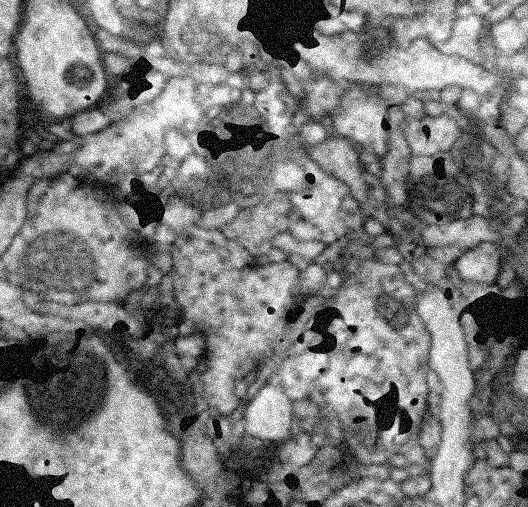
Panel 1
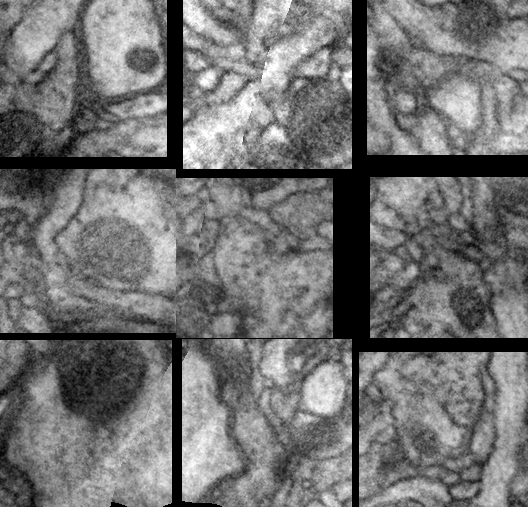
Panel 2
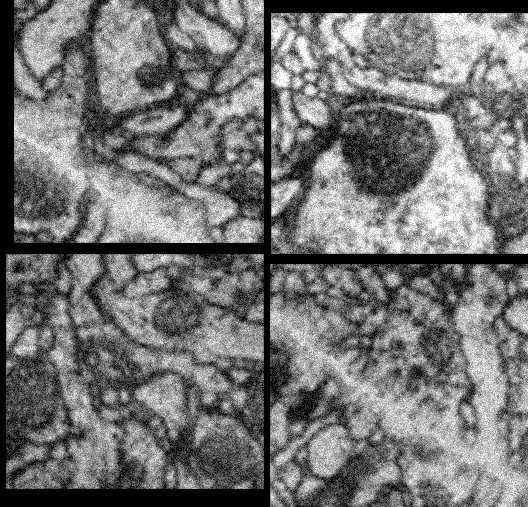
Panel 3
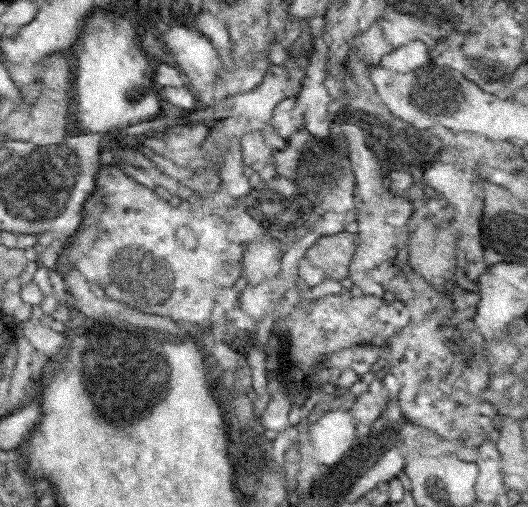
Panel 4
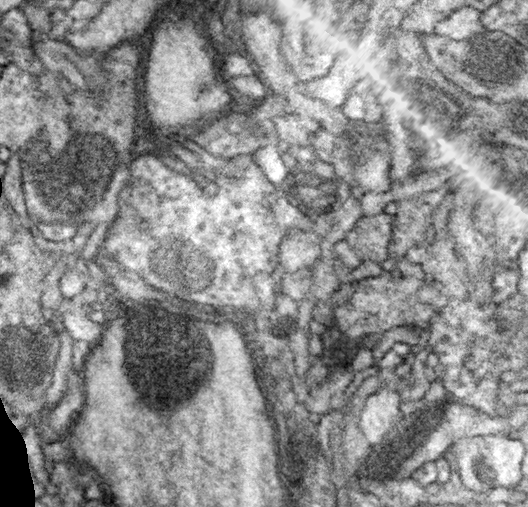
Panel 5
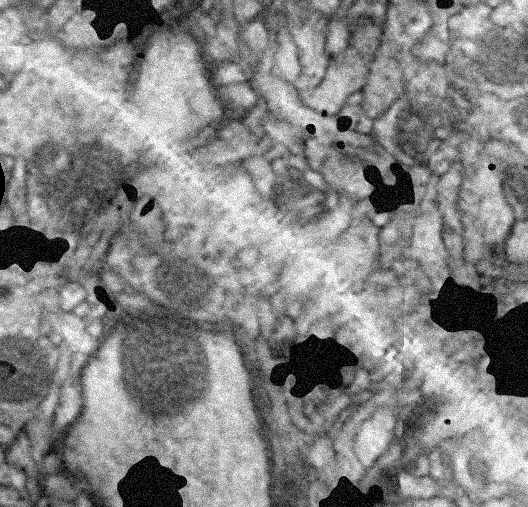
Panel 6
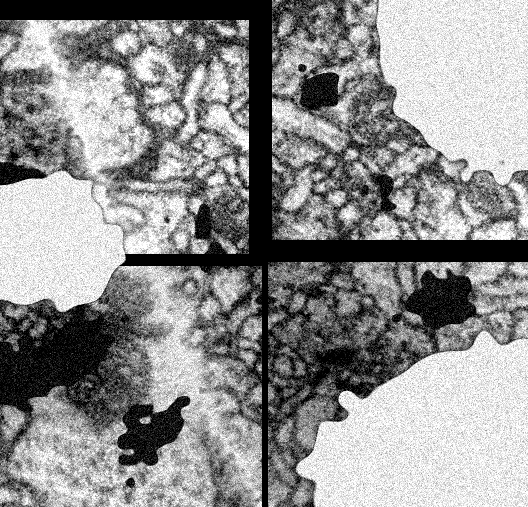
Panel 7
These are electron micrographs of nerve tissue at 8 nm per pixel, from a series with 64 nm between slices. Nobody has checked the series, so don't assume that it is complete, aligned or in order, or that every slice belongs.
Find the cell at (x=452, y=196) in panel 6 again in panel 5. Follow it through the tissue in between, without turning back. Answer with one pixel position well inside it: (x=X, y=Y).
(x=469, y=193)

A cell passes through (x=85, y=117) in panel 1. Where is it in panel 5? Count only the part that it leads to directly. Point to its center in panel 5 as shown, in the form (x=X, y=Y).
(x=226, y=137)

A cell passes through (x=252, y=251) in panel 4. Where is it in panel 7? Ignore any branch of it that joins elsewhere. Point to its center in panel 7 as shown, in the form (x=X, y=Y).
(x=230, y=285)

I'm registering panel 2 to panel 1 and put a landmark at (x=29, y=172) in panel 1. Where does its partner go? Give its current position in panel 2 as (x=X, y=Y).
(x=82, y=149)

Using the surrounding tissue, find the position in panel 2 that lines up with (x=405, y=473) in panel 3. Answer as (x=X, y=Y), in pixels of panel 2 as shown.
(x=401, y=424)

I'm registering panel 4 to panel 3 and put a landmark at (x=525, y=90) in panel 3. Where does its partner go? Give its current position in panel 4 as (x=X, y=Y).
(x=263, y=329)

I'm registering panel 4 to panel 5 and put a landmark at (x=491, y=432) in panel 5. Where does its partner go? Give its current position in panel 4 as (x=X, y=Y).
(x=446, y=454)

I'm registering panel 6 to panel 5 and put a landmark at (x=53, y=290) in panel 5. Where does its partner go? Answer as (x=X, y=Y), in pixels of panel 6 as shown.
(x=53, y=302)

